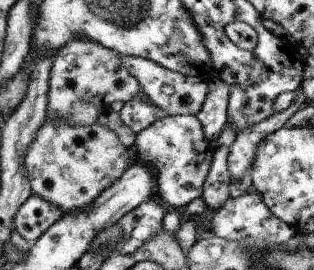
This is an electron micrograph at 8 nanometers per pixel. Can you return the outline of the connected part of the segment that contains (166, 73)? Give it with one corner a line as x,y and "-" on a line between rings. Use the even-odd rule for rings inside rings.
123,55
122,63
141,84
143,96
169,115
196,116
207,100
208,83
200,77
185,76
143,57

